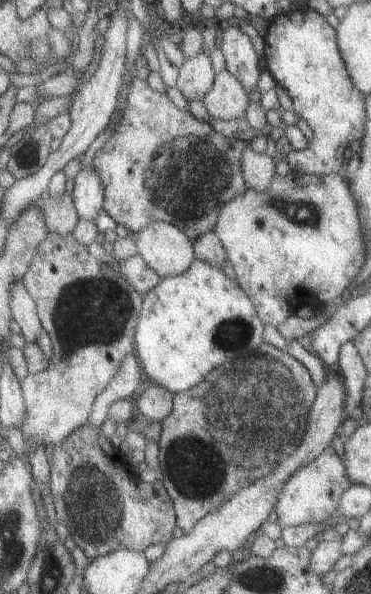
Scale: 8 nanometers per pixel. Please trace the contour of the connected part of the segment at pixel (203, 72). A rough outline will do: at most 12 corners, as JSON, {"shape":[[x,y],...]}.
{"shape":[[202,51],[184,60],[176,87],[187,101],[202,101],[216,75]]}

